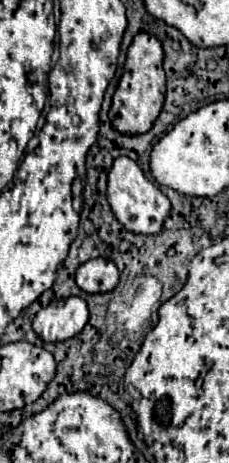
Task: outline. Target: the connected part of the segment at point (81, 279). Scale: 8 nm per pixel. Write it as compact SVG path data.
M107 258L87 260L87 264L81 264L77 268L75 282L87 294L111 292L117 286L117 282L119 282L119 270Z

